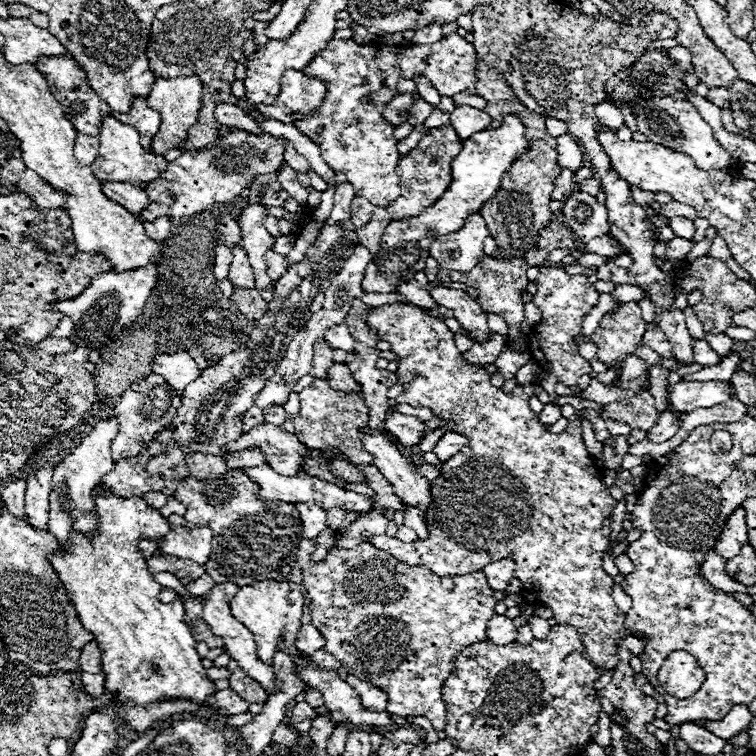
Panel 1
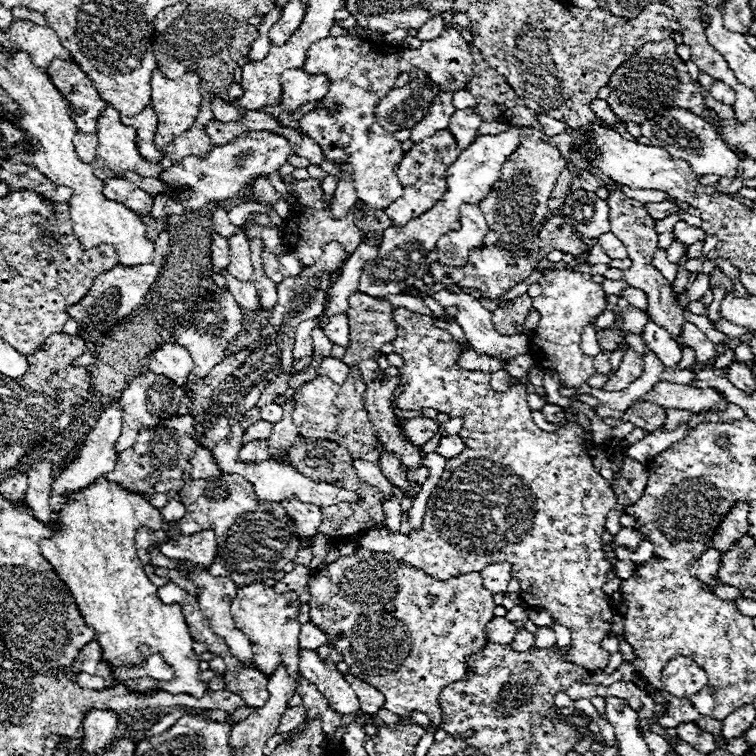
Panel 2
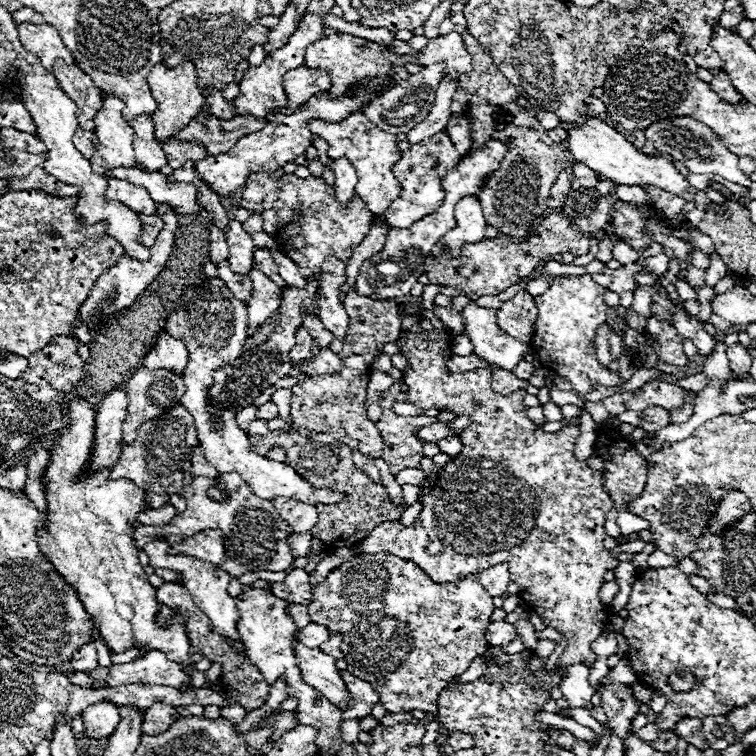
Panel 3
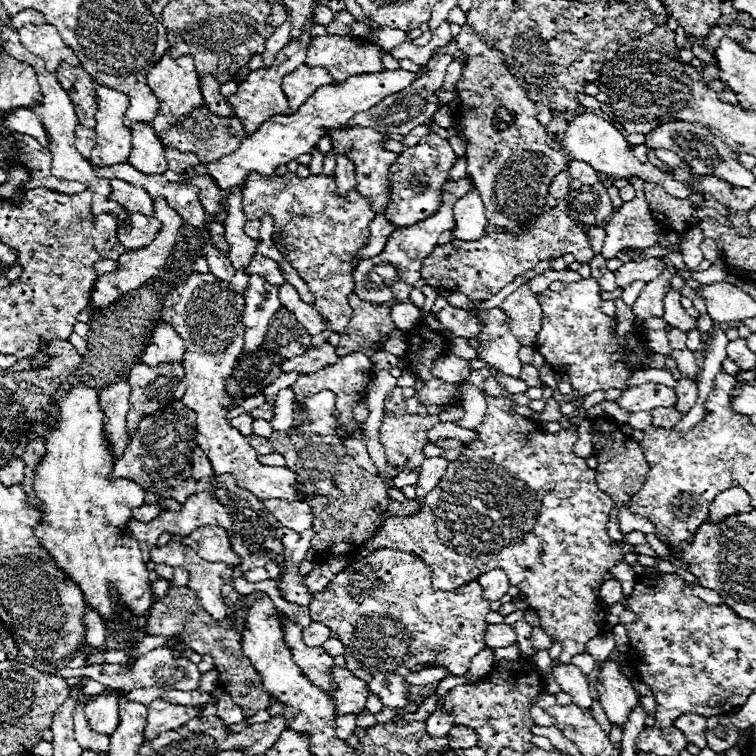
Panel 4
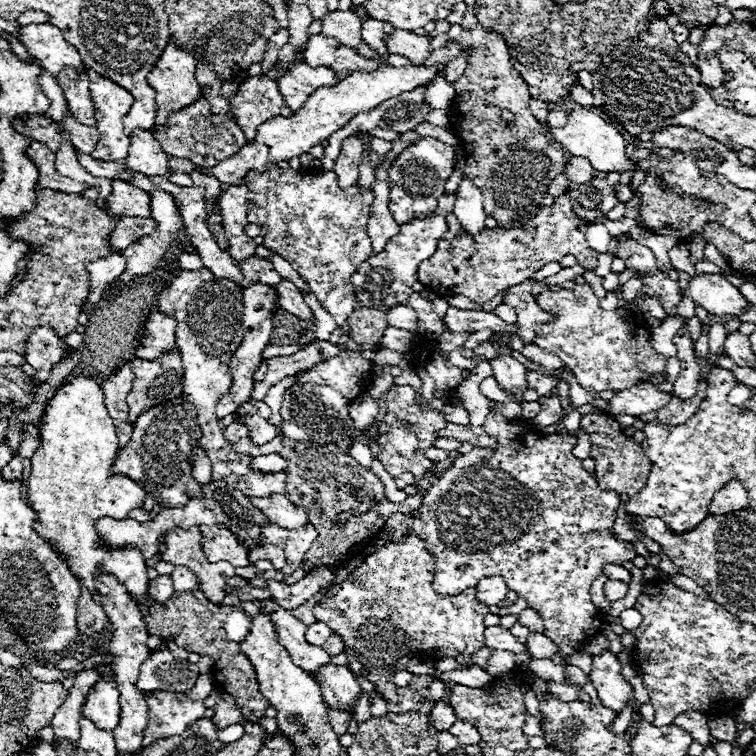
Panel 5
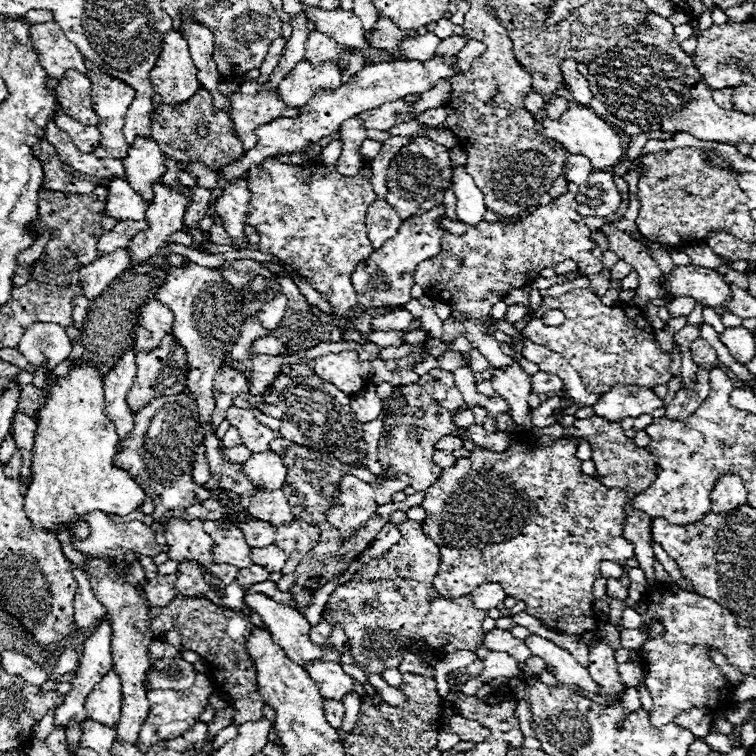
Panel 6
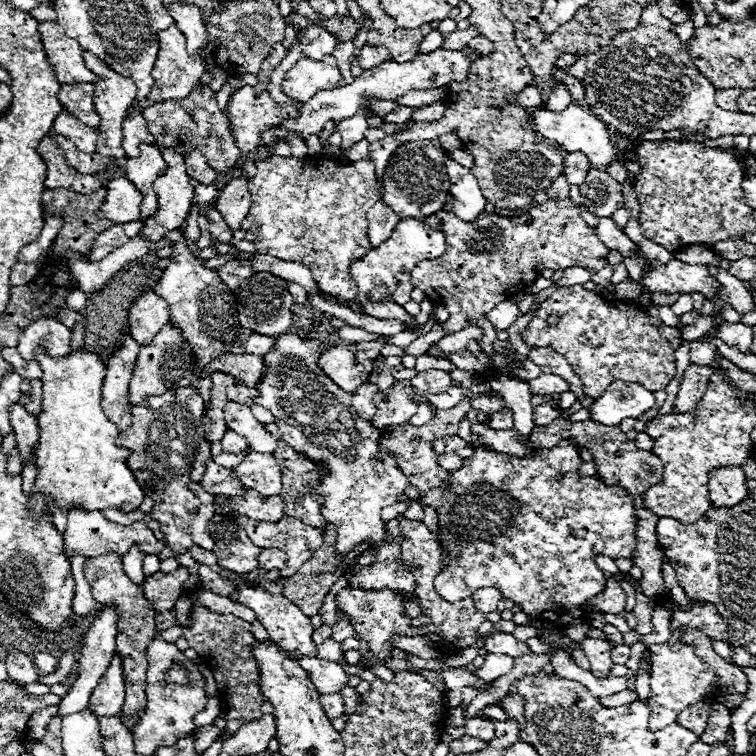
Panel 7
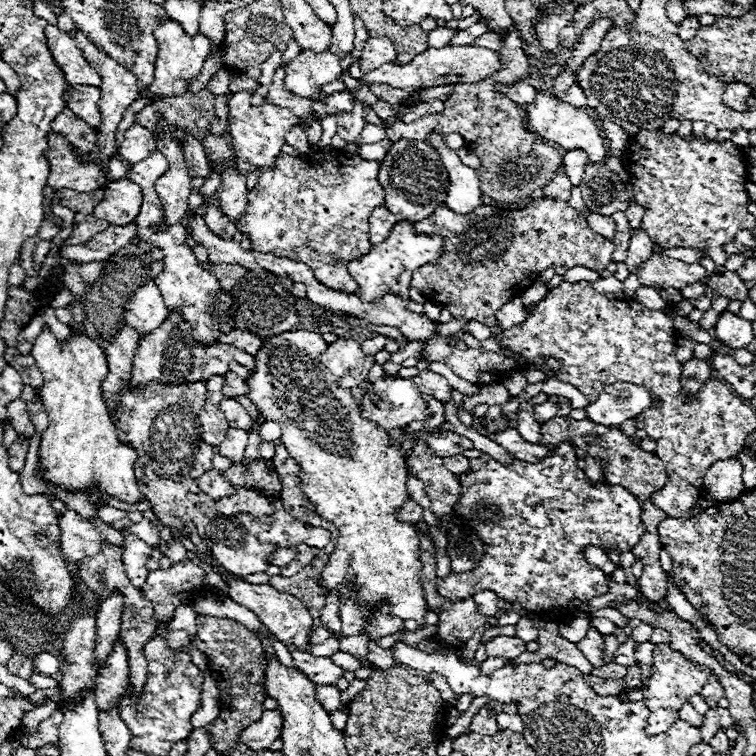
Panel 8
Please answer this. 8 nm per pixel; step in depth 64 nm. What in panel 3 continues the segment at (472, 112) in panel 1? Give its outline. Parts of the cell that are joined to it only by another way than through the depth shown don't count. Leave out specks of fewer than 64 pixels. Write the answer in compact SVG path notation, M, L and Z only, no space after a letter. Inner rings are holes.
M452 114L452 118L448 120L448 124L444 128L444 132L450 136L450 140L454 140L454 148L458 148L460 156L464 156L472 146L470 126L472 126L472 120L466 114Z

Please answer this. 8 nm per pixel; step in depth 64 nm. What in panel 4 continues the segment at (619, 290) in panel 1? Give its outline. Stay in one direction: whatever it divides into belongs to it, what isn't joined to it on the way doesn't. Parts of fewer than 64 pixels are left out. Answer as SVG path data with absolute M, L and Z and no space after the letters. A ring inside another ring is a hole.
M674 268L666 269L654 280L648 282L644 286L644 290L640 292L636 304L632 306L632 312L646 320L650 316L662 316L662 298L664 298L664 292L666 292L666 284L670 282L670 276L677 274L677 270Z

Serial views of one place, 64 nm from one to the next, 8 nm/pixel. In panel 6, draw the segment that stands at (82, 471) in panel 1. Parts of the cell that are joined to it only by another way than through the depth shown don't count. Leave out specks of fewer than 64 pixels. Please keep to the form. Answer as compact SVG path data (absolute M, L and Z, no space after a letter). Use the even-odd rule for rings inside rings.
M126 350L114 368L104 376L104 412L114 420L120 438L132 432L132 412L126 402L126 394L136 378L136 352Z

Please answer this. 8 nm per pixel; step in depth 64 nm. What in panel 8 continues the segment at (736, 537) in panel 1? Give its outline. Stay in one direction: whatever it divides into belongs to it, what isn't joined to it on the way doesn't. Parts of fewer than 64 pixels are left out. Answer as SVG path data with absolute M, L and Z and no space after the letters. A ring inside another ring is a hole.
M718 460L706 470L704 488L716 502L732 502L746 492L740 460Z

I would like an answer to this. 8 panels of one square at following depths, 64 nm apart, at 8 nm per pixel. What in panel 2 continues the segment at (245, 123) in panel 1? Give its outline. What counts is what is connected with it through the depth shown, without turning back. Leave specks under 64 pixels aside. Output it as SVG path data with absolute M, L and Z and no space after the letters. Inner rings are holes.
M212 96L212 112L214 112L214 118L222 120L222 122L232 122L232 120L244 118L244 112L238 106L228 104L220 96Z

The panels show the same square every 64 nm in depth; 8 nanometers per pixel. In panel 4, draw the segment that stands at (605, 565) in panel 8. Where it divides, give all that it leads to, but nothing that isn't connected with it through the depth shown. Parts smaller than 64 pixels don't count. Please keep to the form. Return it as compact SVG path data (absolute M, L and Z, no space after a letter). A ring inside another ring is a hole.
M618 564L618 566L612 566L610 570L608 570L610 574L612 574L612 578L614 580L618 580L620 584L622 584L622 588L624 588L624 598L626 596L630 596L632 594L632 588L634 588L634 584L636 584L636 572L628 566L628 564Z

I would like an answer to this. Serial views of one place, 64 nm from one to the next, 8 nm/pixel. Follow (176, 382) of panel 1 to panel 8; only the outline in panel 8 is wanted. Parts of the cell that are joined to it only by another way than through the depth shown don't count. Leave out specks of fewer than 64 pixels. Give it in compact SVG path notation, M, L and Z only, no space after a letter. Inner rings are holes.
M154 280L144 282L128 298L124 318L126 318L126 324L136 328L140 336L152 332L154 328L158 328L168 318L168 308L166 308Z

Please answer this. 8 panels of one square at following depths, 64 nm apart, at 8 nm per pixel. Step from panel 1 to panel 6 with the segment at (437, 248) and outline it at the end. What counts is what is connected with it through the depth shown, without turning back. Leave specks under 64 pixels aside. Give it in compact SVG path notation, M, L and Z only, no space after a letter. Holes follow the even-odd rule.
M454 166L452 172L452 190L456 194L456 216L460 222L476 226L484 220L486 204L482 190L474 184L474 178L462 168Z

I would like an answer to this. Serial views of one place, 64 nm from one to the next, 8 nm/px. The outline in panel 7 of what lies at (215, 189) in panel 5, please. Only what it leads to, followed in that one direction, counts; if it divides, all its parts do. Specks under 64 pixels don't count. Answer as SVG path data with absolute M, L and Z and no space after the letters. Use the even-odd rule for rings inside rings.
M192 148L192 152L186 154L186 172L190 178L202 184L212 184L216 180L216 172L206 164L206 158L202 156L200 148Z

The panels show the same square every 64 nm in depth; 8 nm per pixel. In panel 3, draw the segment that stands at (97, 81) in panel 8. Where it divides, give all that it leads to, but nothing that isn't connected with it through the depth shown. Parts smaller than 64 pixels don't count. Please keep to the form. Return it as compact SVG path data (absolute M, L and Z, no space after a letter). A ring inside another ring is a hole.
M24 22L18 26L18 38L28 52L36 54L42 60L42 66L46 70L52 70L58 58L62 58L66 64L76 64L72 52L62 44L58 30L50 24L36 26L36 24Z

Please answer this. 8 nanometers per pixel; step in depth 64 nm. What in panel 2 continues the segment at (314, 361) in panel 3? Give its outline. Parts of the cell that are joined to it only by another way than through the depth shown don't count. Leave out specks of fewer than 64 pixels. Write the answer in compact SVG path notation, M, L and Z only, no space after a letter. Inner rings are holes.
M329 356L326 358L326 362L324 362L324 360L320 362L320 366L318 366L318 374L328 376L329 378L332 378L334 382L342 384L350 374L350 367L342 360Z

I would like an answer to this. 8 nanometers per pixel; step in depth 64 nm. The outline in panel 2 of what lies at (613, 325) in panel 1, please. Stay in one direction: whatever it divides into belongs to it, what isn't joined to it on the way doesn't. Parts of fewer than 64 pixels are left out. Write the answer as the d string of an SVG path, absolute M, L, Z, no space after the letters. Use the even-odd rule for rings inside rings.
M628 306L626 310L622 310L622 320L624 320L624 328L634 334L642 334L646 326L646 314L634 306ZM612 326L610 330L606 330L606 332L598 332L598 342L600 342L600 346L602 346L608 354L612 354L612 350L614 350L618 344L626 344L624 338L620 336L620 330L616 330L614 326Z

